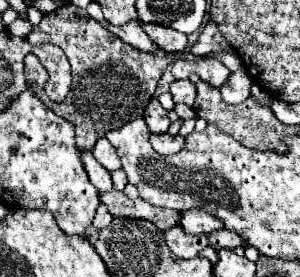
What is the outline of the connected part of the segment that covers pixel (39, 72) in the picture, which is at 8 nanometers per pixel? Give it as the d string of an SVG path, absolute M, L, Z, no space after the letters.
M28 53L24 63L26 63L26 69L24 69L26 71L26 81L30 81L30 83L34 81L36 87L40 91L44 91L44 83L46 83L46 69L44 69L44 65L38 61L38 57L34 53Z

